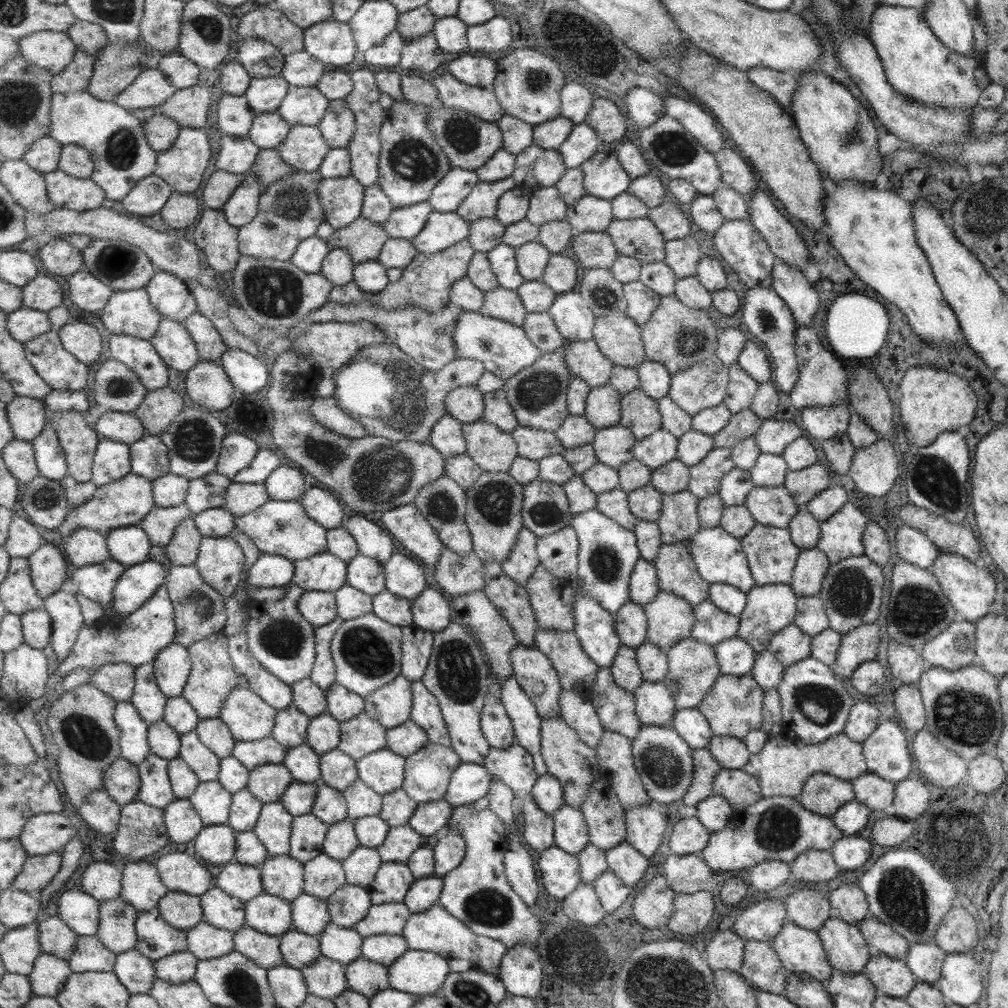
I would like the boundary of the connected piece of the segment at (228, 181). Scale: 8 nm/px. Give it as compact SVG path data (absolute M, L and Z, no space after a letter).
M216 169L208 178L202 192L204 208L222 209L236 192L236 188L246 179L248 174L252 173L253 171L233 174L226 170Z

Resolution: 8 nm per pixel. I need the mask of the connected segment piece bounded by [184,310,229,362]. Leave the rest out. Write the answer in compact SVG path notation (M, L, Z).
M199 310L186 318L184 323L192 334L202 358L207 361L219 362L220 358L228 352L229 346L225 344L212 319L207 318Z

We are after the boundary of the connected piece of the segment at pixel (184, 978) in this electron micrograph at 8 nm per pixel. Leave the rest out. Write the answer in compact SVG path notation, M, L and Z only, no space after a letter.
M190 951L174 953L160 958L156 963L157 977L169 983L194 981L200 958Z

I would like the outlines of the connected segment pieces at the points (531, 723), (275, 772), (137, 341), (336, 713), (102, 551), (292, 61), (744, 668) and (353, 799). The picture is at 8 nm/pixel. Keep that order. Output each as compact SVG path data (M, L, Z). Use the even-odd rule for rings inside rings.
M514 675L500 683L500 700L512 719L518 743L534 756L537 774L543 776L548 773L548 765L542 754L543 720L537 705Z
M265 764L251 771L248 789L264 803L277 802L284 796L294 779L287 766Z
M110 334L109 357L120 360L136 371L148 390L157 390L169 384L169 365L148 339L128 334Z
M336 683L328 691L328 710L326 713L333 718L345 722L364 713L366 702L364 697L346 686Z
M83 526L68 537L65 550L76 568L101 564L112 558L108 537Z
M307 51L286 55L281 76L291 86L316 86L324 77L325 63Z
M737 636L721 641L719 645L715 645L712 649L716 653L720 674L747 675L755 664L755 652L753 652L752 647L744 639Z
M360 778L344 790L344 795L348 802L349 819L377 816L383 810L384 795L367 786Z

